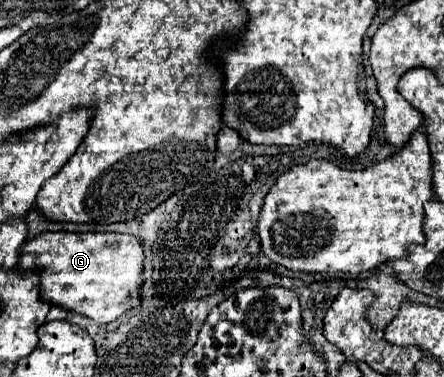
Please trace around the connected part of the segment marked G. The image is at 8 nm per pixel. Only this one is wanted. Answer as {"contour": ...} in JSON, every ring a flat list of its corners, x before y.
{"contour":[[42,233,36,239,30,239,20,249,20,267,32,269,42,267,42,299,52,305,60,305,68,311,76,311,92,317,96,323,116,321,124,311,138,307,142,303,142,273,144,273,144,251,142,241,128,233]]}

